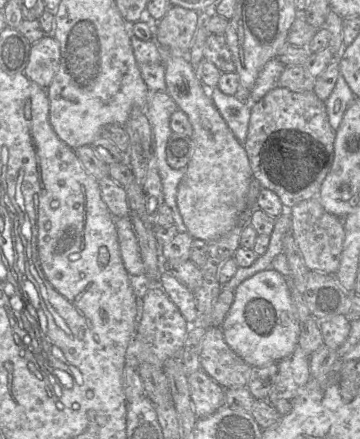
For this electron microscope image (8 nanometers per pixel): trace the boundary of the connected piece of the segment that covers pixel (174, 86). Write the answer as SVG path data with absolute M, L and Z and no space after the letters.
M159 47L159 53L165 66L166 92L178 108L187 115L193 128L191 139L194 144L194 151L186 166L185 175L178 186L177 207L187 232L194 239L212 242L229 232L240 215L247 209L247 195L253 178L252 170L244 145L237 140L222 118L210 97L209 90L196 75L188 57L173 56L166 47Z

